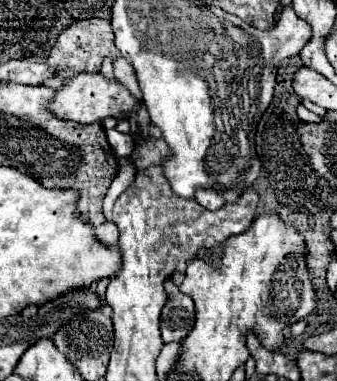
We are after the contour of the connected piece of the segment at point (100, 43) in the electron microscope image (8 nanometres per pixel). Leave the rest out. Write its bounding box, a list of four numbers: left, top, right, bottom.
[48,17,118,77]

